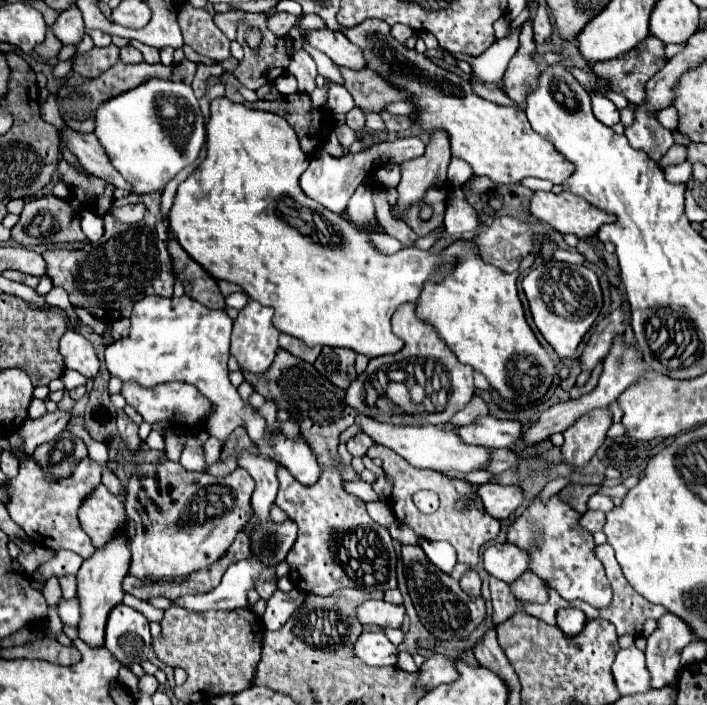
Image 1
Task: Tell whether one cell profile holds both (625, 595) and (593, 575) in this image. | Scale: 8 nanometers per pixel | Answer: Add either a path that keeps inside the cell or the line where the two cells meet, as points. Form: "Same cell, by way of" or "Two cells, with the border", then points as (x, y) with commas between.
Two cells, with the border (596, 546), (596, 557), (603, 563), (604, 571), (612, 586), (611, 604), (599, 609)

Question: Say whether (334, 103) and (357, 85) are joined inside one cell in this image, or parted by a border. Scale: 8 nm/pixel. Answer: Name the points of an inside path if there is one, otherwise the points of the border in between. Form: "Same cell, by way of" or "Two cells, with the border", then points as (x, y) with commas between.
Two cells, with the border (344, 86), (351, 93), (351, 96), (353, 97), (355, 103), (355, 107)

